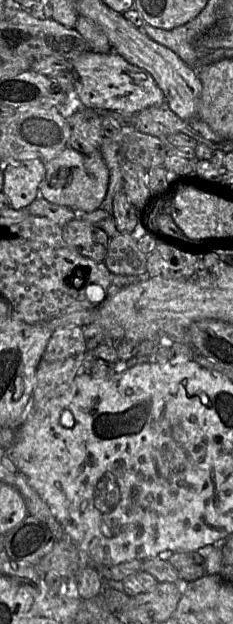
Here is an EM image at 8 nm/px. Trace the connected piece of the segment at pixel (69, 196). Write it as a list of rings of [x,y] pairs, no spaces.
[[[66,147],[56,157],[47,161],[45,168],[45,178],[39,188],[41,197],[51,203],[69,207],[77,213],[92,212],[102,206],[110,177],[100,151],[84,155]]]

